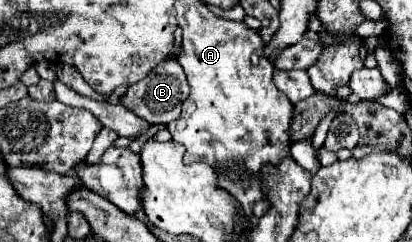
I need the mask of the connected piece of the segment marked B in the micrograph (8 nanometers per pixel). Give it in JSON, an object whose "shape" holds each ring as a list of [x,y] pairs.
{"shape":[[[166,61],[160,63],[148,77],[138,81],[136,85],[128,87],[128,91],[120,97],[120,105],[136,113],[140,119],[148,123],[170,123],[180,117],[180,107],[184,103],[184,97],[188,97],[188,81],[178,61]]]}

